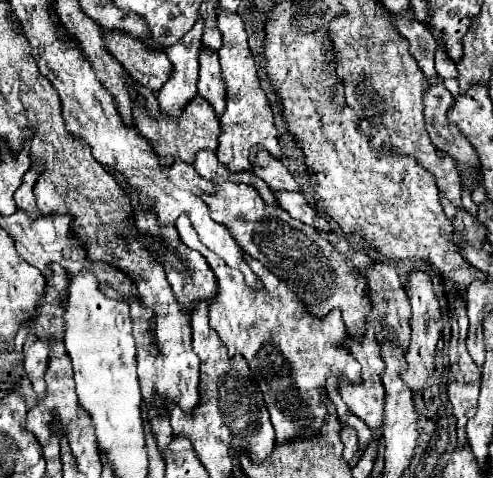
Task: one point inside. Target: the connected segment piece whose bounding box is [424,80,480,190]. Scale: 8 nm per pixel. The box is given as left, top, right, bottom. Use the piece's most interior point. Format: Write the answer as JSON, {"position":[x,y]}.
{"position":[446,137]}

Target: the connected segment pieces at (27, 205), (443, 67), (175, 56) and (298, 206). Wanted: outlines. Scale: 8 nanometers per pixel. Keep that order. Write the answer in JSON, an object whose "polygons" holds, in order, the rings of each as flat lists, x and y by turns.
{"polygons":[[[30,166,30,170,22,176,22,184,20,188,14,192,14,200,16,200,16,206,26,210,28,214,32,216,38,216,40,210,36,206,36,198,34,198,34,184,36,180,40,178,40,172,42,172,42,166]],[[436,50,436,74,442,80,458,78,456,64,452,64,452,62,448,62,448,58,444,58,444,50]],[[200,16,192,30,180,38,178,44,168,46,164,52,172,62,172,74,168,82,158,92,160,110,164,110,170,118,178,118,180,110,188,104,190,98,196,96,198,82,198,56,200,56,200,40,202,40,204,18]],[[278,190,278,192,274,192,274,196,276,196,278,204,280,204,288,214,292,214,292,218,296,218,296,220,300,220,300,222,308,222,310,226,316,226,318,230,324,230,324,232,330,230,328,222,316,214,316,210,304,200,304,196,302,196,300,192]]]}

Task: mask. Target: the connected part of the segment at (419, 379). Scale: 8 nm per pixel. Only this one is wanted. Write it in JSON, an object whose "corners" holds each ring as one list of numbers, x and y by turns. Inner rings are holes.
{"corners":[[414,266,408,272,404,290,406,290,406,296,412,306,412,314,408,320,410,328,412,328,412,340,404,355,407,368,401,371,400,376,405,384,408,384,414,392,418,392,420,386,434,376,434,350,436,350,436,342,440,340,444,324,442,324,442,310,440,310,440,304,438,304,434,286,432,286,432,276,428,272]]}

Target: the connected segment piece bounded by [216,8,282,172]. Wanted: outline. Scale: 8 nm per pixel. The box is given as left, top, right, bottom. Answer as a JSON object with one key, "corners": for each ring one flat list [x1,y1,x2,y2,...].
{"corners":[[216,8,216,16,218,16,218,30,222,32,222,48,218,50,218,58,220,58,220,66,222,66,222,78,228,86,226,112,220,120,222,132,218,136,216,154,218,154,220,162,226,164,232,172,242,172,242,170,250,170,250,160,248,160,250,148,266,148,276,158,280,158,282,152,278,146,272,108,270,108,266,94,260,86,260,80,256,76,256,64,254,64,252,52,248,48,244,22,236,12,228,12,222,8]]}

